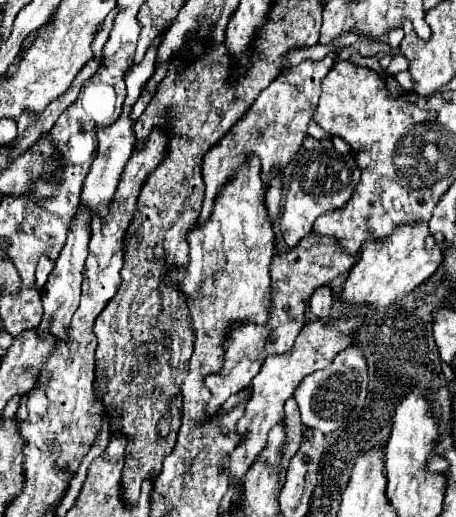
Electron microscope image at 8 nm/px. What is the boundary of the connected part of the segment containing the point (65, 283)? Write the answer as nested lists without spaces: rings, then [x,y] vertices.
[[[79,211],[77,217],[75,217],[75,223],[71,225],[67,243],[65,243],[63,251],[59,253],[59,259],[55,263],[55,269],[51,271],[49,281],[45,283],[45,287],[41,291],[41,301],[43,301],[43,307],[45,307],[43,323],[45,323],[47,333],[51,333],[55,341],[59,341],[59,337],[67,337],[67,329],[69,329],[71,317],[73,317],[73,313],[75,313],[75,309],[79,305],[83,263],[85,263],[85,257],[89,253],[87,245],[89,245],[89,217],[87,217],[85,211],[83,213]]]

